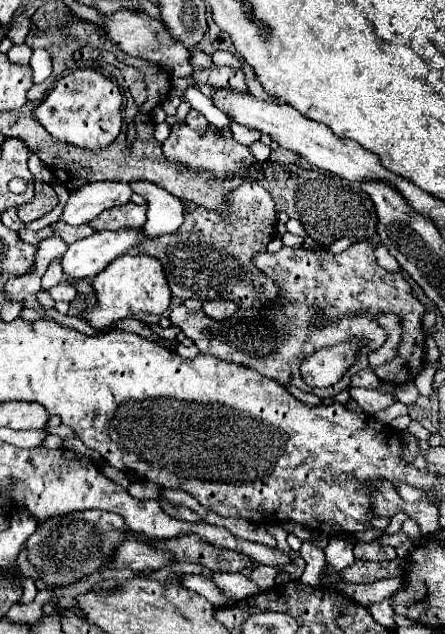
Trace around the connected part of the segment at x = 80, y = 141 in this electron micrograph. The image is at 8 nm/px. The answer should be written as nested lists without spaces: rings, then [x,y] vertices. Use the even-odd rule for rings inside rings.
[[[77,69],[75,73],[61,77],[59,85],[43,103],[35,105],[33,113],[55,138],[81,148],[105,149],[121,131],[121,93],[109,77],[95,69]]]

